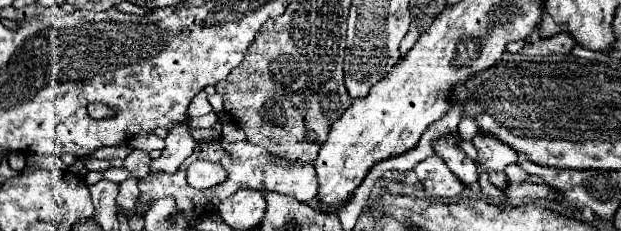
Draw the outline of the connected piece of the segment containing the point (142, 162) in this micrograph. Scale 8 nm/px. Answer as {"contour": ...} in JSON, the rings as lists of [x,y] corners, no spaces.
{"contour":[[[134,149],[126,159],[124,159],[124,167],[138,179],[146,177],[150,173],[150,155],[146,151],[138,151]]]}

